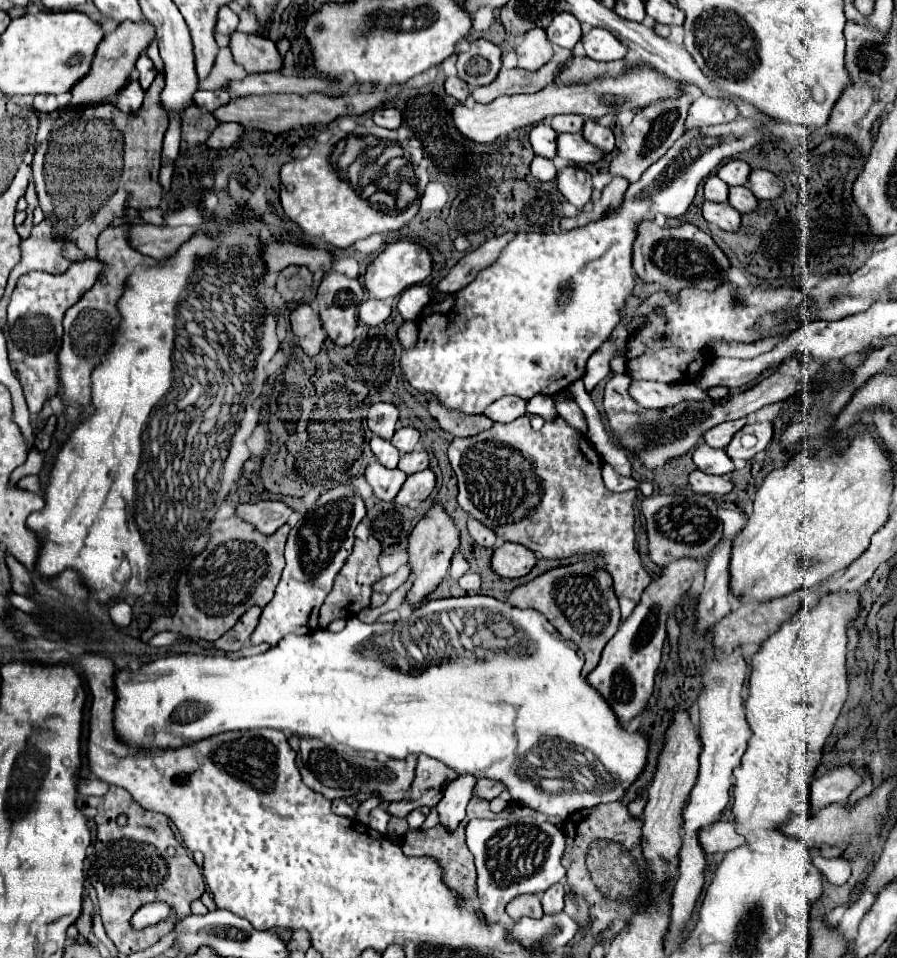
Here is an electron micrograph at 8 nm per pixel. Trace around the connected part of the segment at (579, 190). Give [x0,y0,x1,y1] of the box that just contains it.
[557,165,593,209]

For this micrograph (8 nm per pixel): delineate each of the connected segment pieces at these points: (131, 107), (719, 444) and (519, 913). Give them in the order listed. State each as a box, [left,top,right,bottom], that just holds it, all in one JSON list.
[[117,81,143,113],[703,419,745,449],[507,895,543,921]]

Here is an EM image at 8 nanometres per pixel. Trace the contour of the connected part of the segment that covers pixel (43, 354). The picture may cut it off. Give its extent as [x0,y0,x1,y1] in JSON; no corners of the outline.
[7,259,99,415]

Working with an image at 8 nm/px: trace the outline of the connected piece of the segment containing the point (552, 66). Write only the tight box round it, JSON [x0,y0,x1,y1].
[473,63,563,103]

